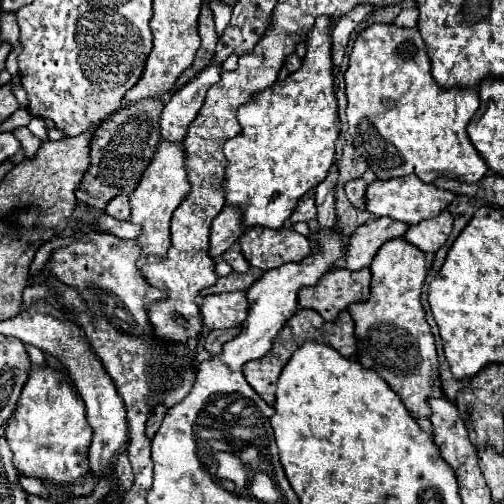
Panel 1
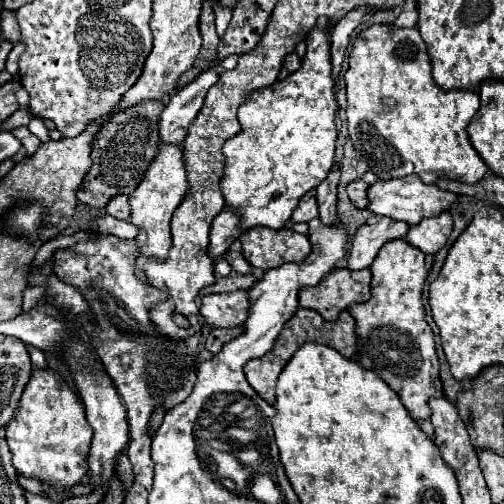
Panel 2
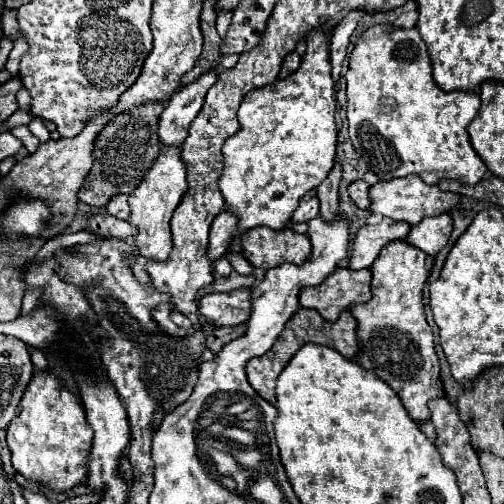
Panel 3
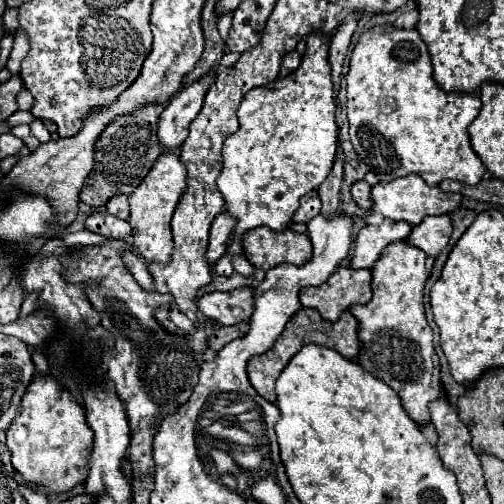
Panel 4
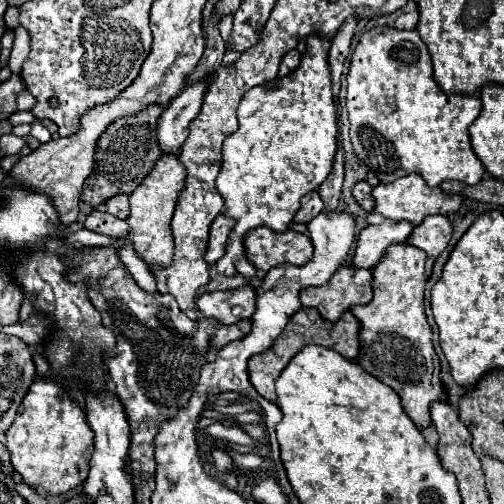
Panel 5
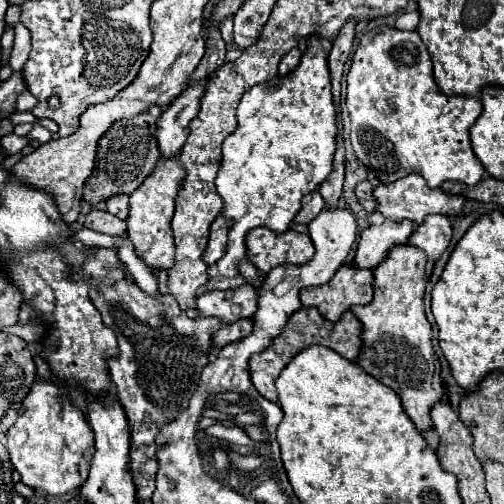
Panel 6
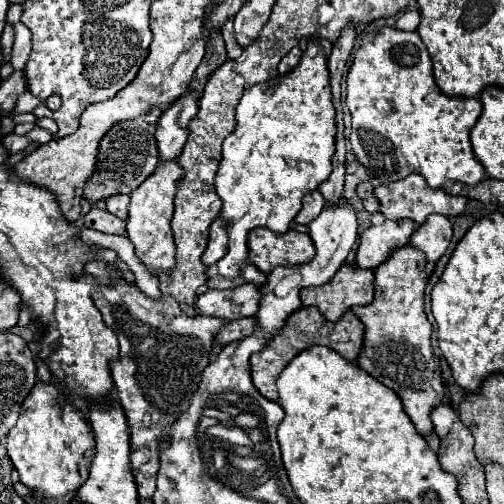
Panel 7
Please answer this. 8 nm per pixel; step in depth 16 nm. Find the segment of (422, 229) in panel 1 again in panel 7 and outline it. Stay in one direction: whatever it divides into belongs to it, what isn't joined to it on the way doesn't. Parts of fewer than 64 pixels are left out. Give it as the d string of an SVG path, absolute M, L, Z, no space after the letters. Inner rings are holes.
M432 214L422 226L416 228L408 244L422 250L426 254L426 260L438 262L438 258L446 252L450 238L452 238L450 220L442 214Z

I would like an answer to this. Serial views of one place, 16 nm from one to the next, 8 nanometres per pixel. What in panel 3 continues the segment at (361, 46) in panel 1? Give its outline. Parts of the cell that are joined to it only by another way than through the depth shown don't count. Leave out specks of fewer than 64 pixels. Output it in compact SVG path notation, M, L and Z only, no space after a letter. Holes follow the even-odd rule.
M372 26L362 32L350 54L346 92L350 140L380 180L416 174L426 184L442 178L476 184L488 172L466 132L480 110L480 98L476 92L444 92L434 82L430 56L416 28Z

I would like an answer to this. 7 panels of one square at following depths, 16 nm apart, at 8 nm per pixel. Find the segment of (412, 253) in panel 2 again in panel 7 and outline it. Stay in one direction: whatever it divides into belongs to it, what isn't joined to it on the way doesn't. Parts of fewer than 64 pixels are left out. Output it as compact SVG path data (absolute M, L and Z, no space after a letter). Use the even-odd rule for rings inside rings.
M412 246L398 248L374 270L374 300L366 306L352 308L364 324L364 344L356 360L358 366L400 396L404 412L420 434L432 432L430 412L444 398L440 364L430 344L432 324L424 314L424 288L428 280L424 268L422 252L416 252Z

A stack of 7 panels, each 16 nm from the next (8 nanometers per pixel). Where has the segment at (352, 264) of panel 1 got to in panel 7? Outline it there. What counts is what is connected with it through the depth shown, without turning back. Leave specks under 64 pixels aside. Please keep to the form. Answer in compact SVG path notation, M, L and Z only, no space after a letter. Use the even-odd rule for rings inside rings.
M384 220L380 226L370 226L360 234L360 244L356 252L356 266L376 268L382 264L390 252L398 246L406 246L416 224L412 220Z

